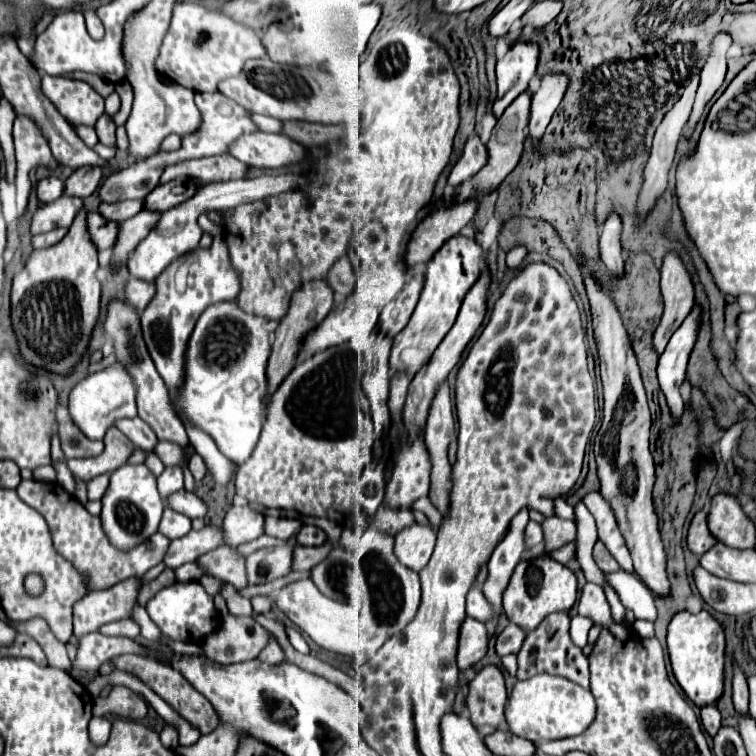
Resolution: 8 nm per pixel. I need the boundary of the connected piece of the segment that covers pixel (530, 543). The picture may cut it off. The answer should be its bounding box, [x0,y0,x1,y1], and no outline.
[524,522,542,550]

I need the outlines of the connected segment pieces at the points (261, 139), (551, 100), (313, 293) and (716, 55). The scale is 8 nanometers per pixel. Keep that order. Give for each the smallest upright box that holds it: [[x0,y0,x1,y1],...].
[[228,130,304,168],[528,74,568,150],[268,280,334,394],[688,32,732,132]]

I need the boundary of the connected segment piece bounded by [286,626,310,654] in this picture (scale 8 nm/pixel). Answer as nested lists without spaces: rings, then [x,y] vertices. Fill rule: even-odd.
[[[286,628],[286,634],[288,634],[288,640],[290,640],[290,644],[298,650],[298,652],[302,652],[302,654],[308,654],[310,652],[310,648],[308,648],[308,642],[304,640],[304,636],[296,630],[296,628]]]

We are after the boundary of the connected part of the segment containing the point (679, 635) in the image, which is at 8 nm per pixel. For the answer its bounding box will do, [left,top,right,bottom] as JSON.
[668,612,724,706]

